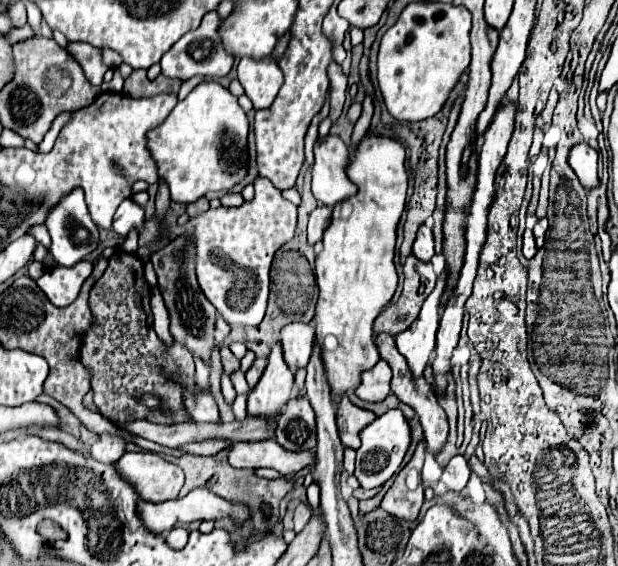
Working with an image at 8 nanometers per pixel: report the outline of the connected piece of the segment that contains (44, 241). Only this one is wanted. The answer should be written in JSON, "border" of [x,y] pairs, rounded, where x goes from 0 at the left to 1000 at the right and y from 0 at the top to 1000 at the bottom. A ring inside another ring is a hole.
{"border":[[[71,396],[53,399],[53,403],[47,406],[47,412],[57,419],[61,429],[74,436],[78,442],[81,440],[83,420]]]}

